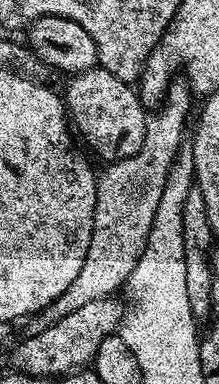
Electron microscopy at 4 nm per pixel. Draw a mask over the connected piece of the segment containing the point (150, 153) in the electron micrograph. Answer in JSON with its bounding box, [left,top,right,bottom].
[23,77,194,337]

